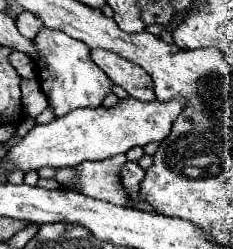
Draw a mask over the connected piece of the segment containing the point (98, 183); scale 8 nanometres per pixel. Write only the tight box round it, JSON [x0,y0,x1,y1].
[56,154,132,206]

